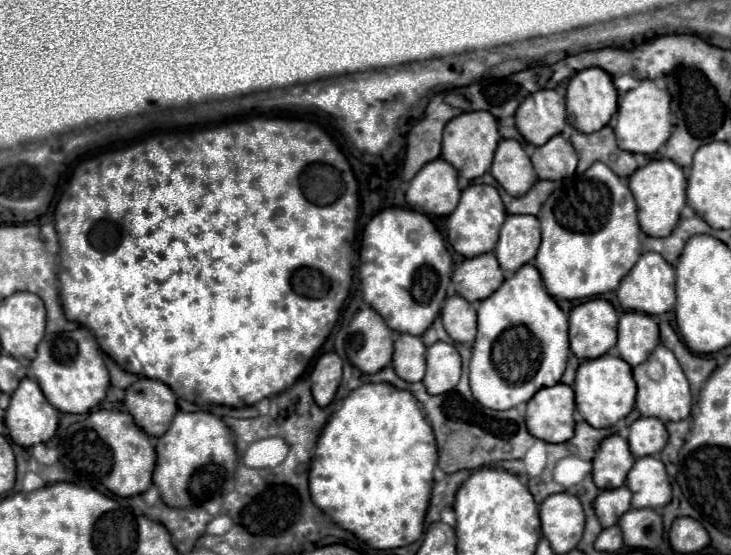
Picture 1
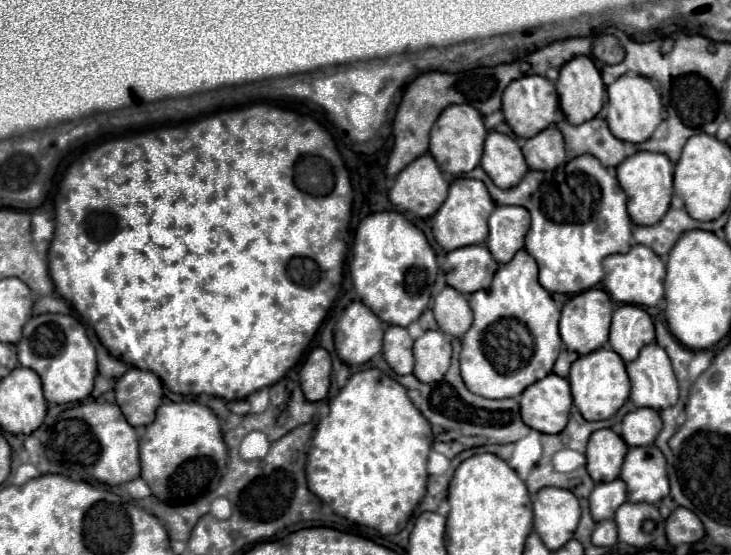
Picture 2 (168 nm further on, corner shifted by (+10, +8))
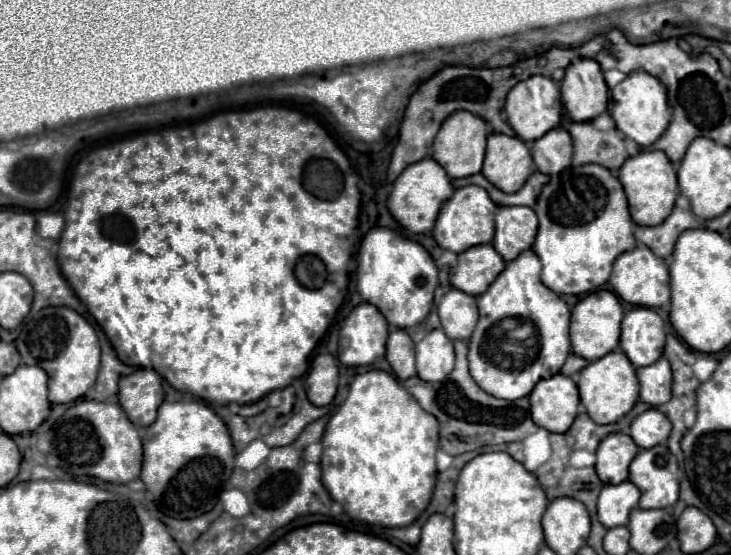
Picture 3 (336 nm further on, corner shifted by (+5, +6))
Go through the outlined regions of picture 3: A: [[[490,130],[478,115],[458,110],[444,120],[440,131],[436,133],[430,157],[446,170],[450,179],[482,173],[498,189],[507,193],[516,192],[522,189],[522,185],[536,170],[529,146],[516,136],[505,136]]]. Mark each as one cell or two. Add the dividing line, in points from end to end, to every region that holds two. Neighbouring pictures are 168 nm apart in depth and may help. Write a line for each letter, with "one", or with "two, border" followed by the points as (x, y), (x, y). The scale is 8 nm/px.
A: two, border (490, 131), (486, 137), (481, 172)

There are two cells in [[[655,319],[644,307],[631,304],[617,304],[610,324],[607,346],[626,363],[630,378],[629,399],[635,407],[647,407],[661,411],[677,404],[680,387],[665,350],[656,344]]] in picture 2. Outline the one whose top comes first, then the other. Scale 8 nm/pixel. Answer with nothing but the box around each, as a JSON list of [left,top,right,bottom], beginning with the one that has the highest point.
[[607,304,656,362],[626,343,680,411]]

